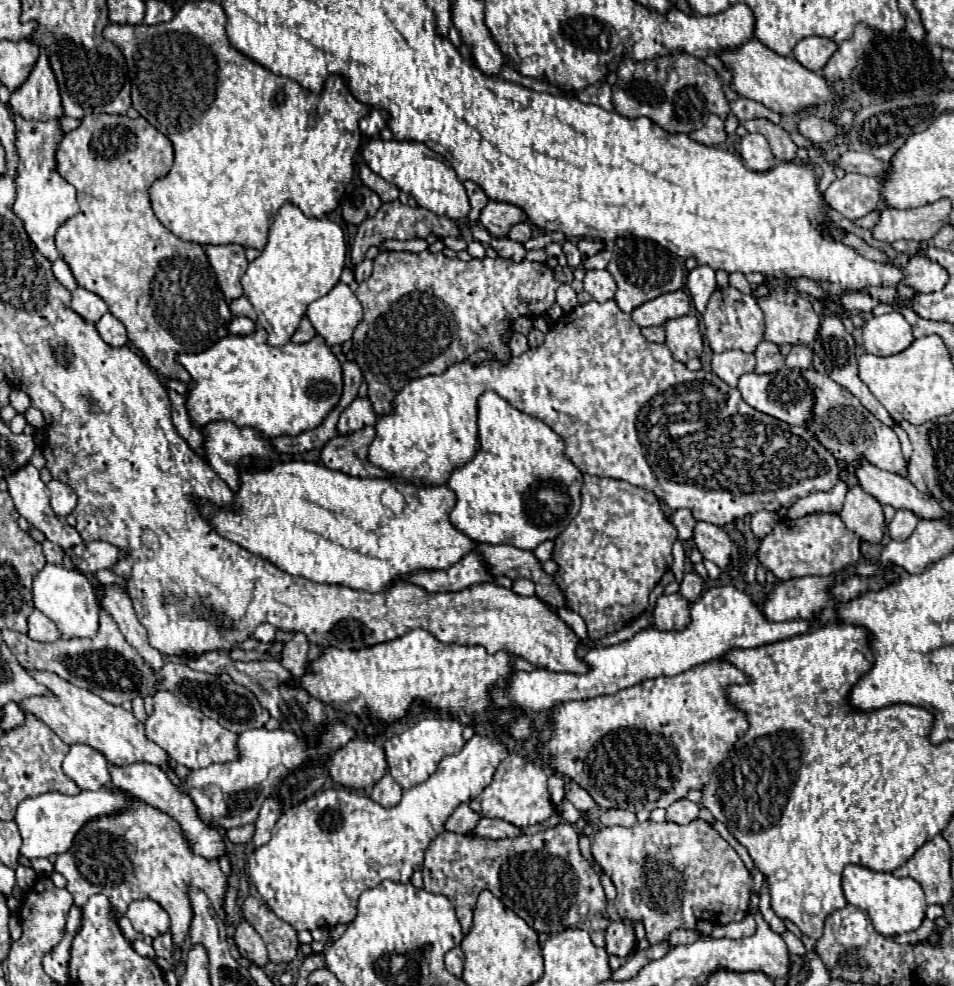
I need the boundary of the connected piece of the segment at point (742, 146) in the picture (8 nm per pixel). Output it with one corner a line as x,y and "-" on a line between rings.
747,134
745,138
741,138
739,144
735,146
735,152
743,158
749,170
765,172
777,166
777,160
773,158
771,148
761,134

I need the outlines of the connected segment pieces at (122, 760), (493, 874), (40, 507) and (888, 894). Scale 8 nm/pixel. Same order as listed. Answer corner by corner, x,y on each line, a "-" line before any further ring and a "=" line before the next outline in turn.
29,670
29,674
33,674
33,678
37,678
37,682
41,682
49,694
43,694
43,696
37,696
37,698
25,698
25,702
19,702
19,708
25,712
29,710
29,714
37,714
37,718
41,718
41,722
45,722
65,744
89,744
91,748
99,750
111,764
117,764
117,766
125,766
125,764
131,764
131,762
151,762
151,764
157,764
157,766
163,766
169,762
169,756
155,744
155,742
149,742
145,738
145,730
143,730
143,724
139,720
135,720
135,716
127,710
123,710
121,706
113,706
109,702
105,702
103,698
99,698
97,694
85,690
85,688
77,688
73,686
71,682
65,682
63,678
59,678
57,674
49,674
47,670
=
567,822
547,832
505,840
443,832
425,852
423,882
427,892
449,898
457,910
463,934
471,930
479,892
489,890
537,932
557,934
567,928
579,928
589,932
595,946
605,946
605,930
611,922
605,910
607,898
599,876
579,852
579,834
=
27,464
25,468
19,468
15,474
11,474
11,476
7,478
7,486
9,486
9,494
11,494
11,498
13,498
15,508
19,510
19,514
21,514
35,530
43,532
47,540
51,540
53,544
57,544
57,546
61,546
61,548
71,548
71,546
75,546
75,544
81,542
77,530
71,528
65,518
53,514
53,508
51,508
51,502
49,502
49,488
41,482
39,470
37,470
35,466
=
849,864
843,870
843,892
849,904
869,914
873,928
883,936
897,936
913,932
925,918
925,894
913,878
895,878
889,872
871,872
863,866

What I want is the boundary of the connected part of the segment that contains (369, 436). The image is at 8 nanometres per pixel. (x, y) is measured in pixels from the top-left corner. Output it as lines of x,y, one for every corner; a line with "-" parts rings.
365,426
363,430
353,432
349,436
335,436
325,444
321,452
321,460
327,468
339,470
349,476
391,478
389,472
369,462
367,454
375,436
377,436
375,426

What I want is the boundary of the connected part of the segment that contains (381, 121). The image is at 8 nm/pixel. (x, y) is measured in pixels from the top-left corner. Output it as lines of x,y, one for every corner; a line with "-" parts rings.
371,108
371,112
365,118
361,118
361,122
359,122
361,132
365,136
377,136
385,124
387,124
387,120
385,120
385,116
381,116
381,112
377,108

